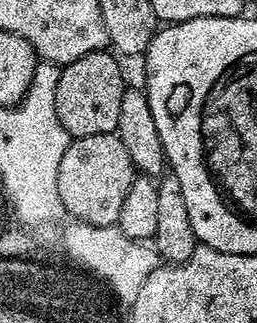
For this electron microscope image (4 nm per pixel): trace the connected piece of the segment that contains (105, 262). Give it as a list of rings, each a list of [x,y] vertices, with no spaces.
[[[74,221],[67,232],[67,251],[71,251],[75,259],[83,259],[87,267],[95,267],[95,272],[99,275],[106,275],[114,298],[119,301],[124,299],[123,303],[127,305],[137,297],[137,289],[145,285],[145,280],[153,273],[153,269],[161,265],[160,257],[152,246],[138,239],[125,237],[125,233],[118,226],[94,227]]]

